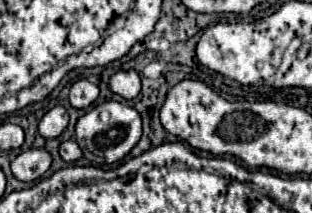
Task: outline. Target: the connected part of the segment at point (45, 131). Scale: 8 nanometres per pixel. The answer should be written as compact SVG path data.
M54 106L50 112L44 114L38 132L44 138L58 138L68 126L68 112L64 110L64 106Z

